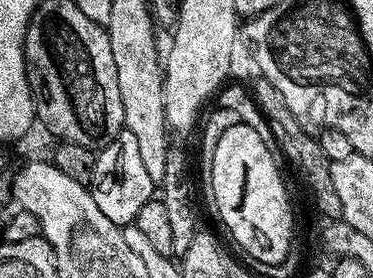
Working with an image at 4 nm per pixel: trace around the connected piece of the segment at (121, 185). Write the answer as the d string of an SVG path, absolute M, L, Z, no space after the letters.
M122 130L112 143L99 151L97 165L94 167L94 179L91 192L96 206L103 211L104 216L118 227L125 227L133 223L140 208L153 199L156 185L148 175L148 170L141 161L140 150L137 148L136 138L132 132Z

